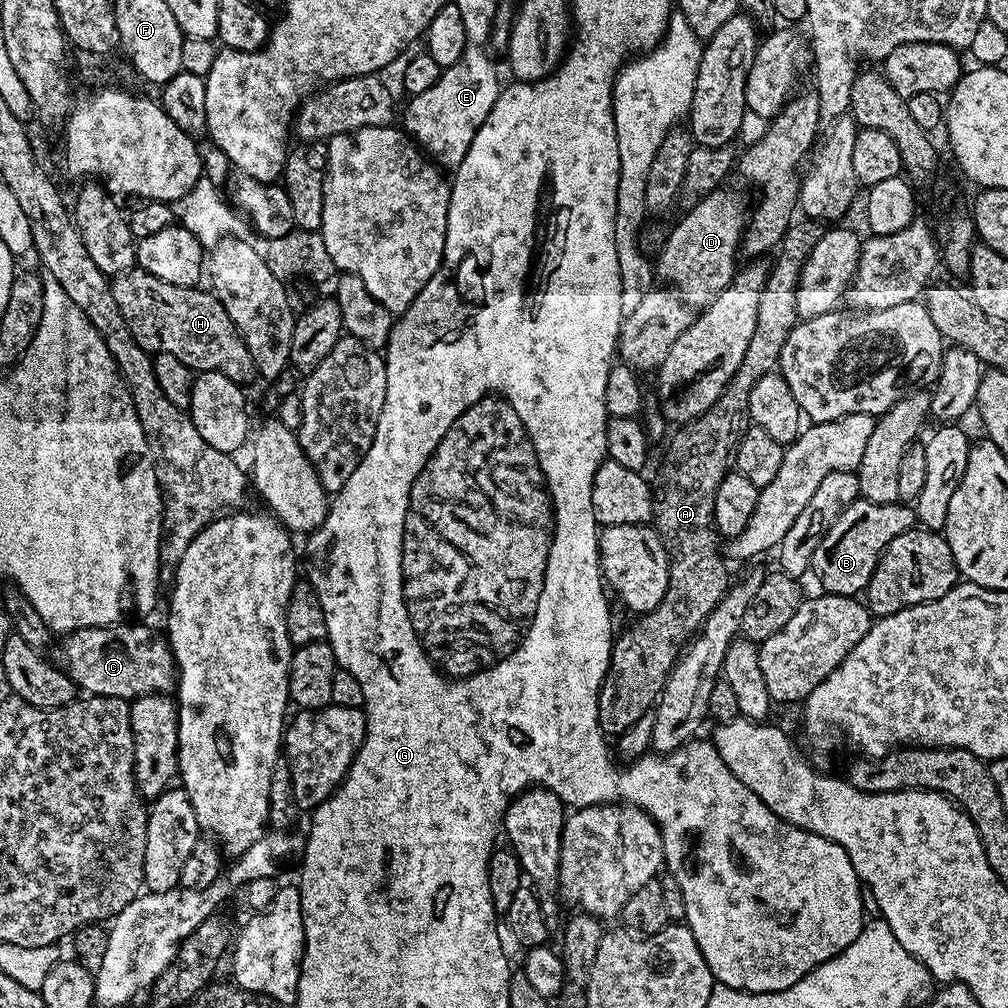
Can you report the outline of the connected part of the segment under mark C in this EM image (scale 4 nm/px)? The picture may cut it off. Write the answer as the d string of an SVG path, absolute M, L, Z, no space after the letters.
M121 622L107 624L101 628L79 628L77 632L69 632L60 644L59 667L76 684L81 693L88 696L113 696L129 702L137 696L145 696L151 692L171 693L178 684L176 659L172 657L172 647L167 639L160 636L144 622Z

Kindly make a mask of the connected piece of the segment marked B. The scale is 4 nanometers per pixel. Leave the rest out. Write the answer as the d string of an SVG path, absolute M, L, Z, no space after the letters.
M857 498L853 504L846 506L846 510L842 510L842 514L838 514L838 518L832 523L830 530L826 530L822 542L818 542L818 550L814 550L812 559L811 575L816 575L816 580L824 587L821 589L825 593L834 596L859 597L867 589L870 578L880 561L880 555L884 553L886 546L890 546L890 542L894 542L894 538L898 538L898 534L909 532L911 528L917 527L917 524L916 513L907 503L879 504Z

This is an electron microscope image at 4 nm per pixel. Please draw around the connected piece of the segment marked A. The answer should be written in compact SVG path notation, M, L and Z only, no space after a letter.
M807 218L797 219L787 230L786 234L780 239L778 245L778 253L780 257L775 261L771 261L768 269L768 277L766 278L766 286L762 292L762 298L758 300L758 322L754 325L754 334L750 337L750 346L746 346L746 354L742 358L742 366L738 366L738 370L734 370L734 378L730 378L730 382L726 382L726 390L722 390L722 394L718 398L718 402L714 402L714 406L710 406L710 410L706 410L706 414L702 414L698 418L694 418L689 424L679 425L675 429L676 432L672 436L672 441L668 444L668 449L664 452L664 461L660 464L660 469L656 472L656 477L651 477L650 487L652 490L652 520L657 534L660 536L662 546L668 555L668 585L666 586L666 594L662 594L662 602L658 602L658 606L654 606L654 610L637 615L636 620L624 633L615 637L612 646L612 657L608 663L608 672L604 675L604 681L600 683L600 693L598 694L598 722L600 729L604 731L605 737L619 738L626 730L630 730L630 726L634 726L634 722L638 722L638 718L649 715L653 711L654 705L660 698L660 691L664 688L664 683L668 677L669 672L672 671L672 666L676 662L677 656L680 655L682 649L687 645L688 641L696 635L699 627L710 614L710 610L714 610L714 606L718 606L718 602L724 597L725 592L730 587L730 579L728 580L728 568L725 557L722 555L722 548L716 545L718 541L718 533L712 522L712 515L714 514L714 494L718 494L718 486L722 482L722 478L726 478L730 469L733 467L736 458L736 447L740 445L740 439L744 436L744 431L750 426L748 418L748 407L750 406L750 390L754 386L754 382L758 382L758 378L765 376L767 372L773 371L779 365L780 351L786 342L786 338L790 334L790 330L798 323L796 315L796 287L798 286L798 278L802 266L806 262L806 258L810 254L810 250L814 250L814 246L818 246L818 238L822 238L825 229L822 227L821 221L809 220Z

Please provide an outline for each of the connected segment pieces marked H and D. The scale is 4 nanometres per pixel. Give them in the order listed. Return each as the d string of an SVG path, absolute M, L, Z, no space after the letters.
M135 267L121 276L111 277L114 302L126 318L130 334L150 354L174 354L186 366L201 372L221 372L239 384L246 384L252 376L254 358L241 339L230 314L211 292L197 286L171 285L146 270Z
M717 190L704 197L697 202L694 207L687 209L683 213L685 215L672 228L672 233L663 237L658 255L654 260L654 272L657 277L660 276L665 285L671 286L677 296L679 296L685 304L689 306L707 306L711 304L712 299L718 294L722 294L722 290L726 290L726 286L730 286L733 276L738 271L738 263L736 264L736 252L741 251L742 237L746 227L746 208L744 212L744 204L732 192L724 192L725 190Z

